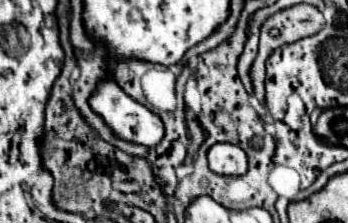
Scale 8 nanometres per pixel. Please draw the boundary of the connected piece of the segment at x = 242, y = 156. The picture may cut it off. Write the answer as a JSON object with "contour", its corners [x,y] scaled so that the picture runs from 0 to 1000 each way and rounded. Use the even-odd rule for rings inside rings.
{"contour":[[[626,641],[598,677],[598,740],[626,785],[701,785],[713,767],[707,686],[661,641]]]}

